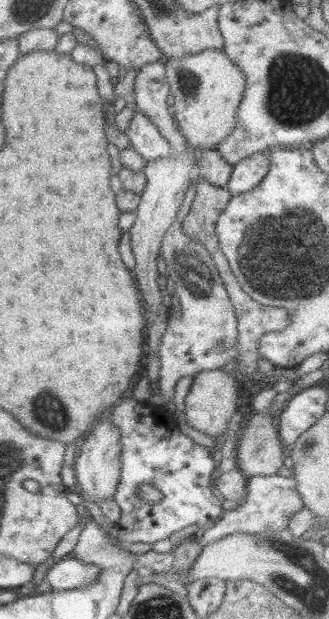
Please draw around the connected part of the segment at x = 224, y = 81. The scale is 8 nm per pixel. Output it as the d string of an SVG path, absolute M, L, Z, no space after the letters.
M204 50L177 59L163 59L167 93L174 97L174 119L192 149L216 150L238 125L237 113L246 76L223 51Z

